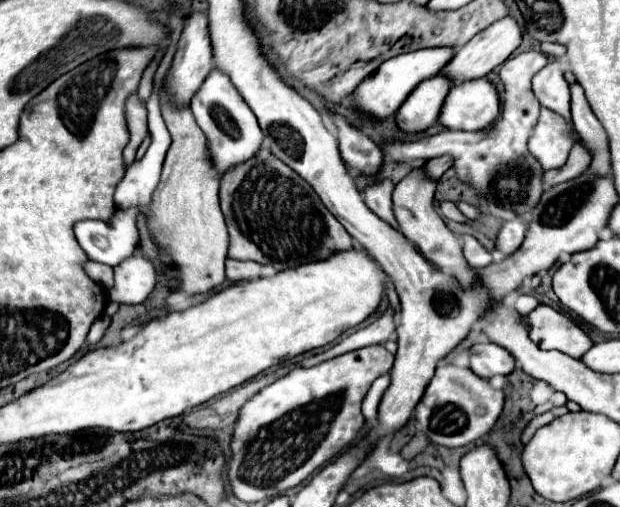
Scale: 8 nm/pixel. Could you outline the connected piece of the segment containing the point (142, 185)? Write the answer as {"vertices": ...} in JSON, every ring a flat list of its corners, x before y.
{"vertices":[[152,91,150,99,148,99,148,129,150,129,150,135,152,135,152,143,148,147,148,151,144,153,142,159,136,159,124,179,120,181,120,185,116,187,116,205,120,209,128,209,128,207,146,207,150,203,150,197,152,197,152,191,156,189,158,181,160,181,160,171,162,171,162,163,164,163,164,157,166,157,166,151,170,147,170,133,166,129,166,123,162,119,162,113,160,113,160,95,158,91]]}

